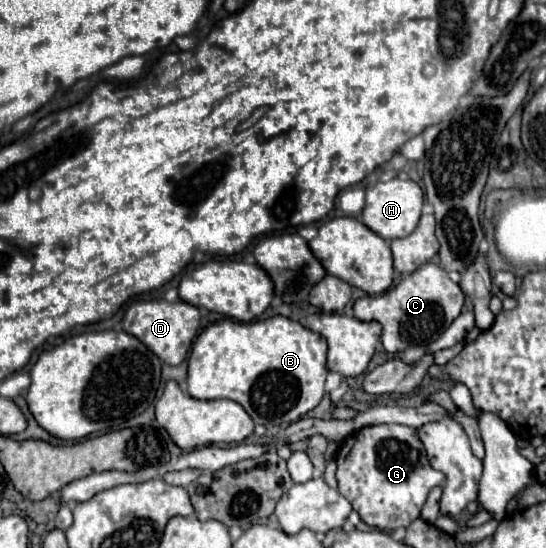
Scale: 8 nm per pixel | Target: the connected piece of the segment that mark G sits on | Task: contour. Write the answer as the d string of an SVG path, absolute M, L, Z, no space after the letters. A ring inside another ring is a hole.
M369 425L351 433L337 451L337 491L353 505L361 521L381 531L407 527L421 515L429 491L445 483L445 473L431 467L413 427Z

